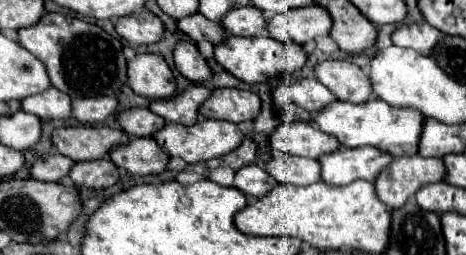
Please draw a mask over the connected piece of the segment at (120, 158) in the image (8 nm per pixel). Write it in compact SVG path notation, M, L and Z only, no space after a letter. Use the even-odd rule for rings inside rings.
M131 138L129 144L111 150L111 160L137 176L161 174L169 166L169 154L153 138Z

